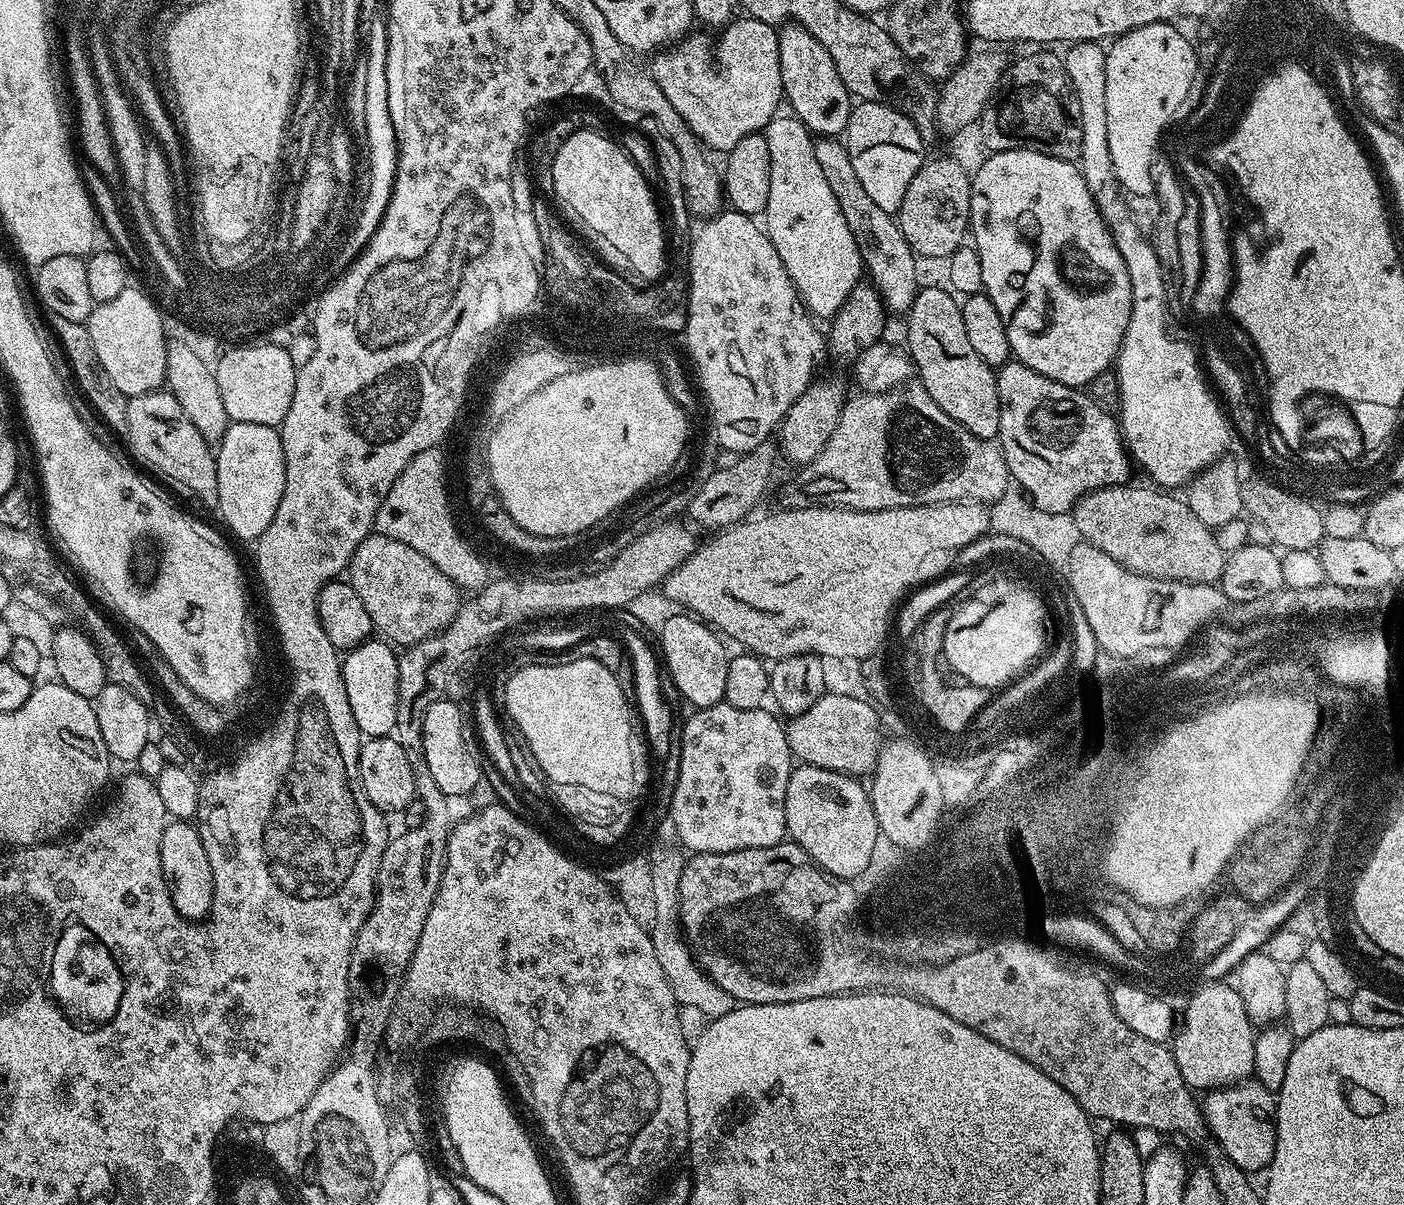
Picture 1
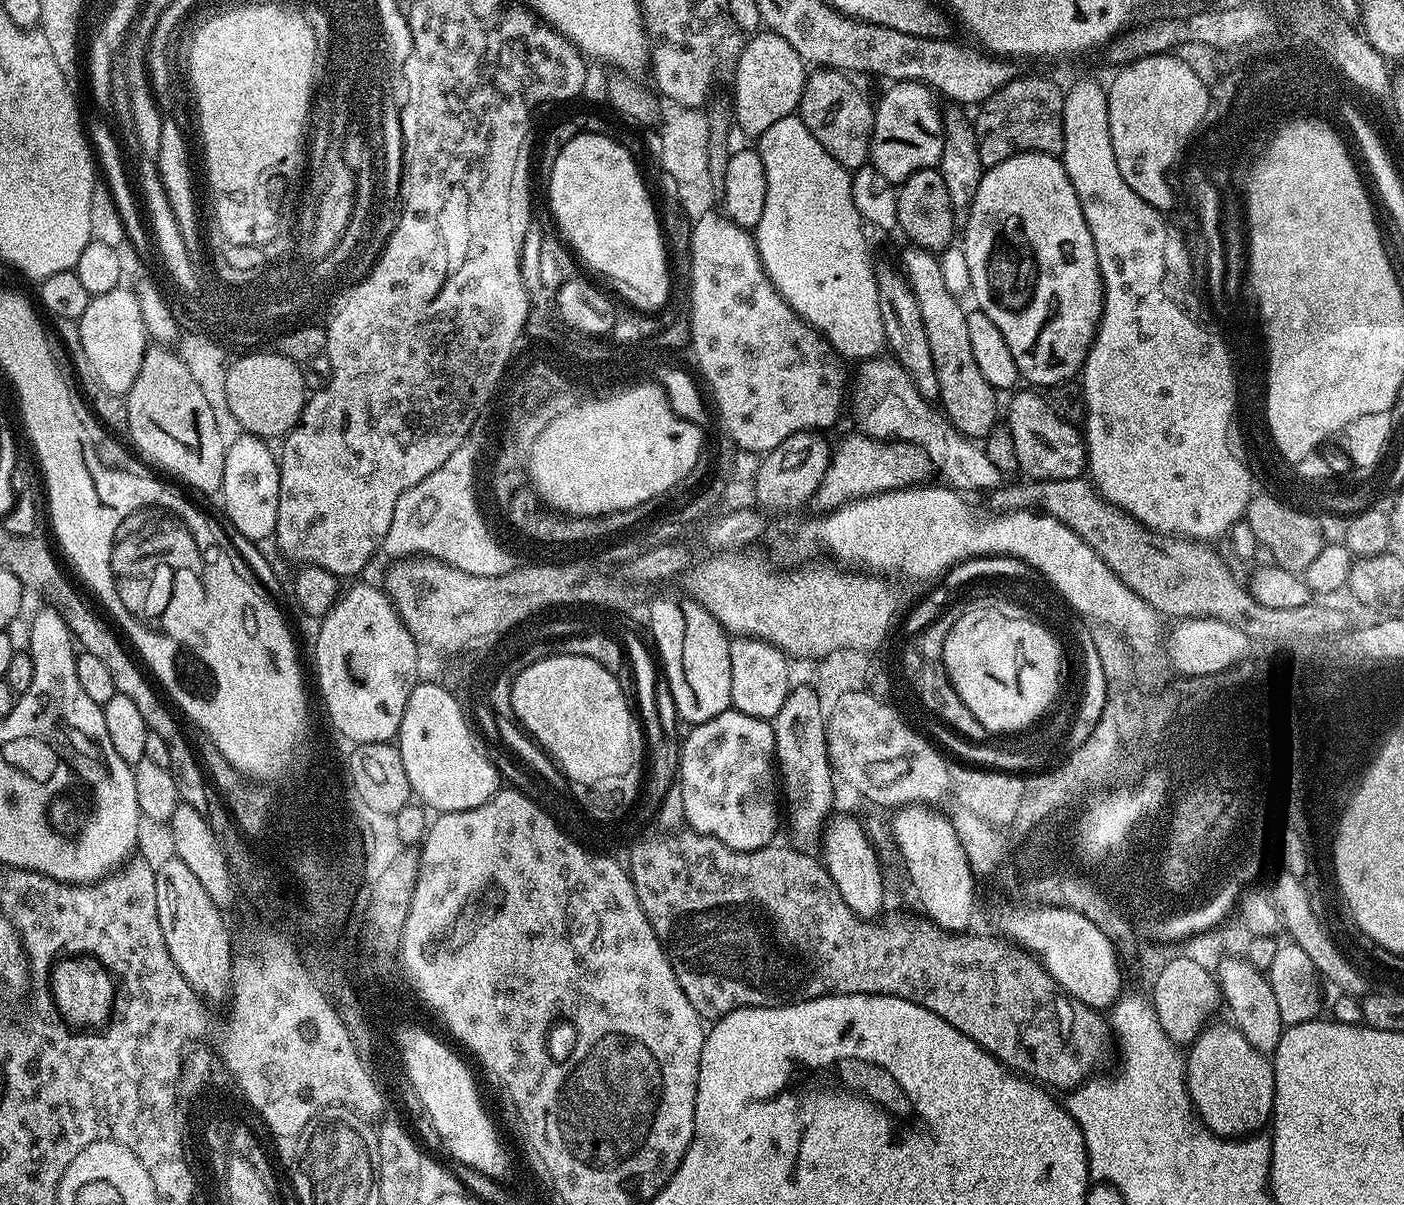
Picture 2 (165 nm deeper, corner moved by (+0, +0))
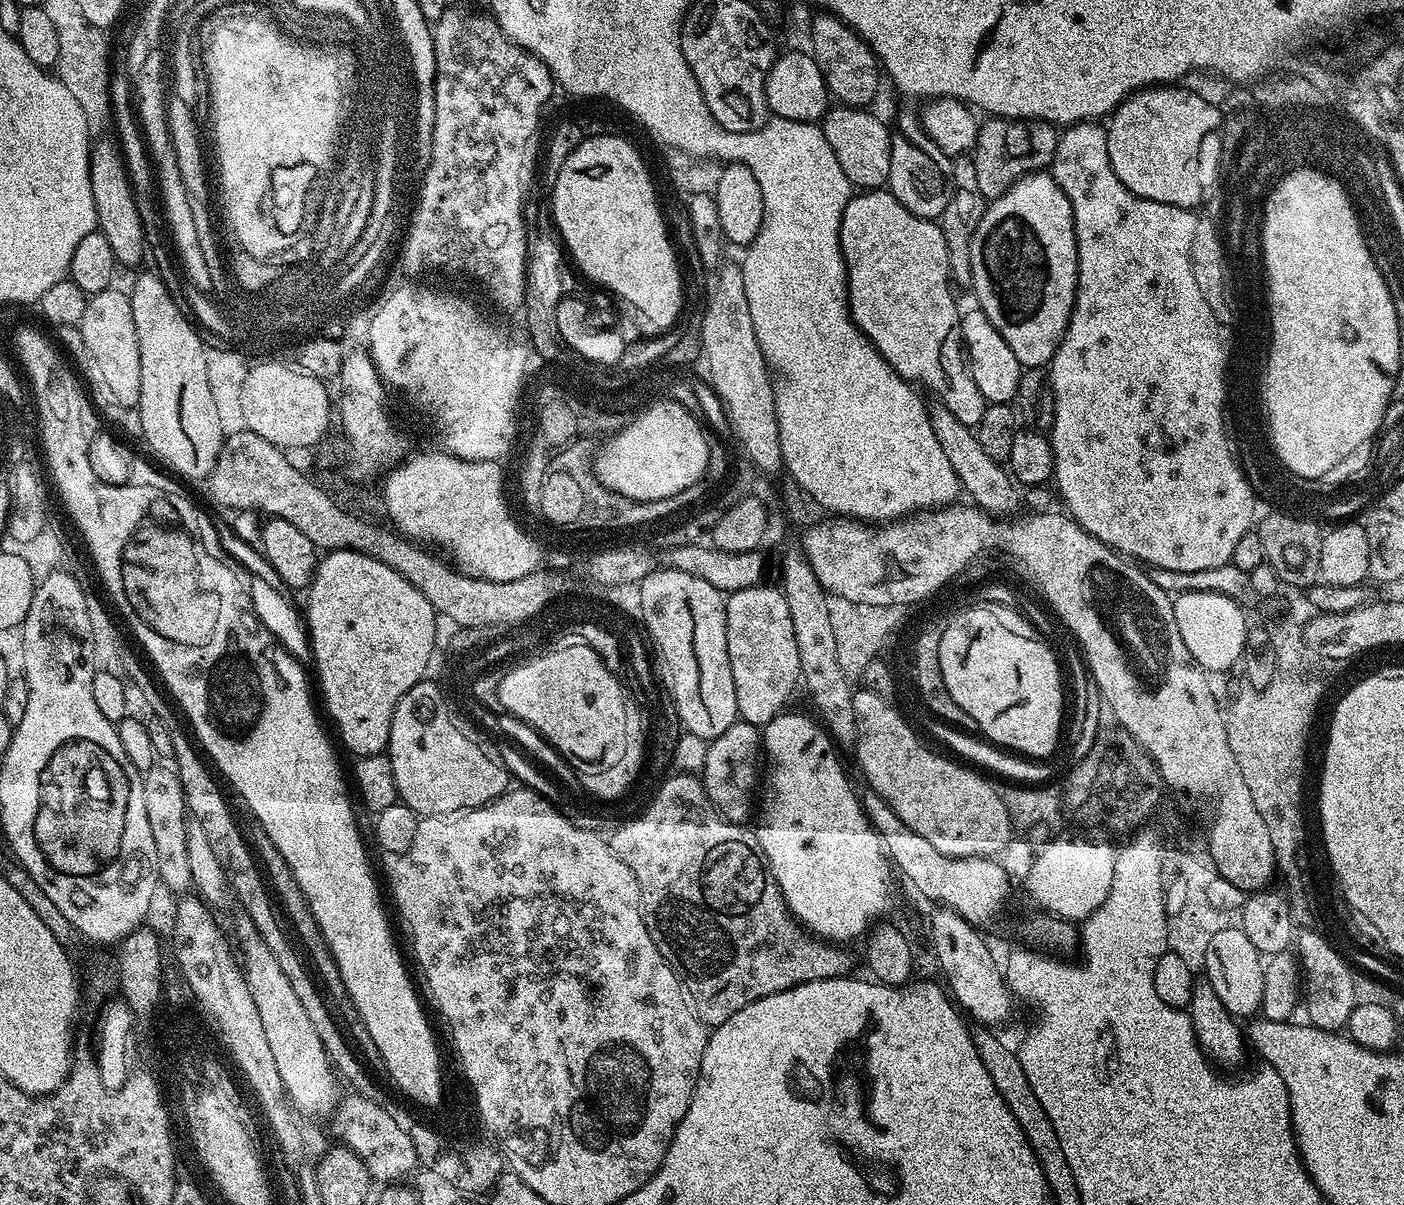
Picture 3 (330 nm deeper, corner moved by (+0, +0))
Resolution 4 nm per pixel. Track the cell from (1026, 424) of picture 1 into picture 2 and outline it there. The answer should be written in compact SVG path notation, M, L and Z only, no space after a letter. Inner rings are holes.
M1017 391L1008 404L1008 432L1025 477L1034 480L1074 480L1085 471L1084 437L1075 423L1062 419L1039 391Z

